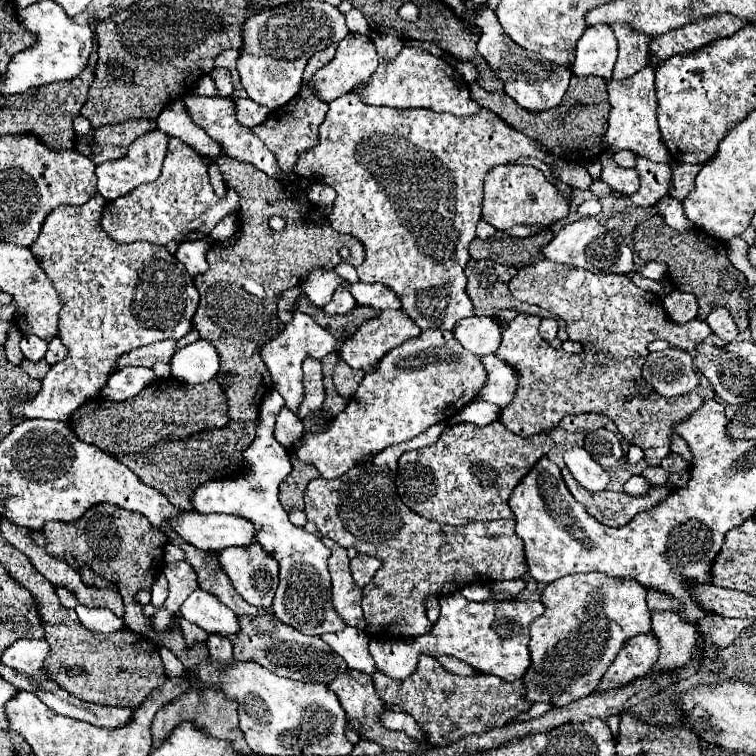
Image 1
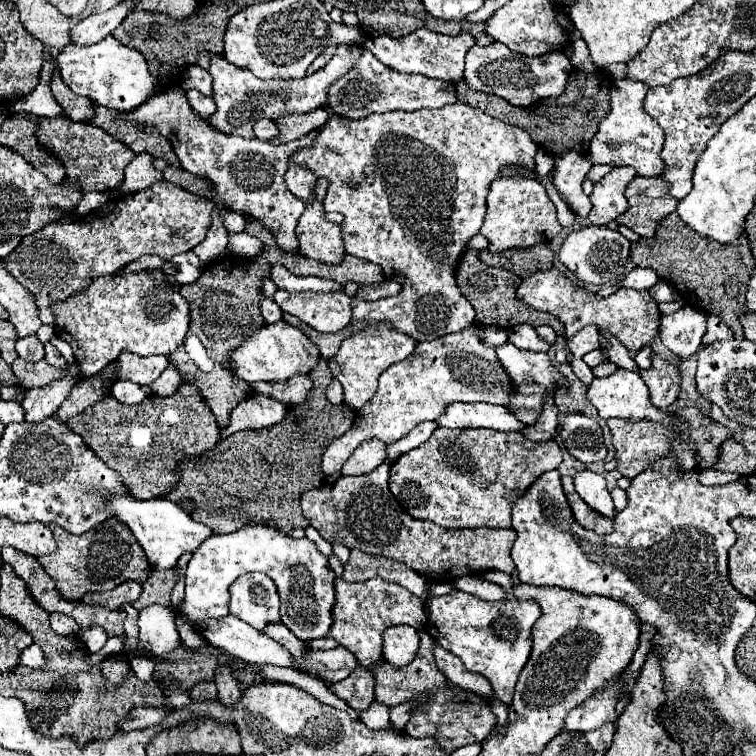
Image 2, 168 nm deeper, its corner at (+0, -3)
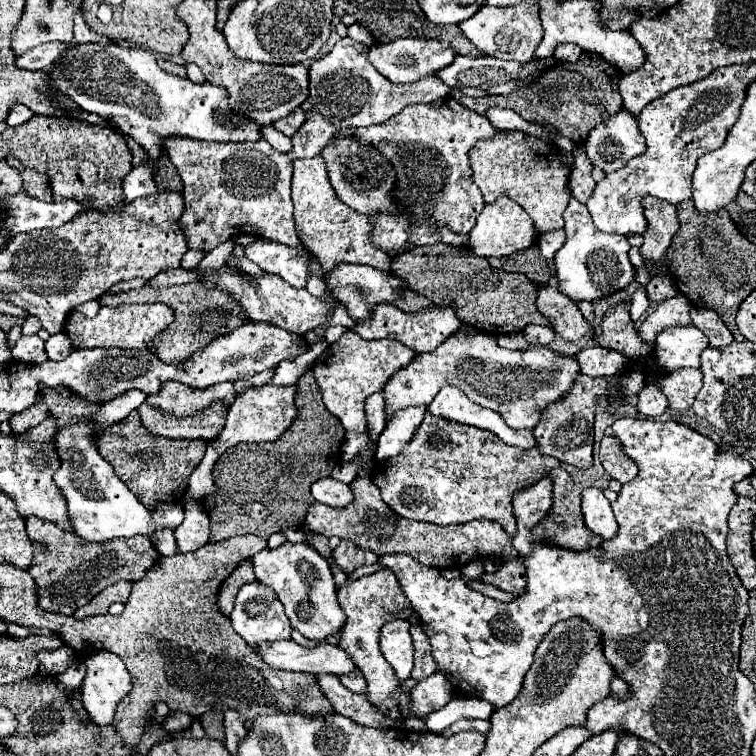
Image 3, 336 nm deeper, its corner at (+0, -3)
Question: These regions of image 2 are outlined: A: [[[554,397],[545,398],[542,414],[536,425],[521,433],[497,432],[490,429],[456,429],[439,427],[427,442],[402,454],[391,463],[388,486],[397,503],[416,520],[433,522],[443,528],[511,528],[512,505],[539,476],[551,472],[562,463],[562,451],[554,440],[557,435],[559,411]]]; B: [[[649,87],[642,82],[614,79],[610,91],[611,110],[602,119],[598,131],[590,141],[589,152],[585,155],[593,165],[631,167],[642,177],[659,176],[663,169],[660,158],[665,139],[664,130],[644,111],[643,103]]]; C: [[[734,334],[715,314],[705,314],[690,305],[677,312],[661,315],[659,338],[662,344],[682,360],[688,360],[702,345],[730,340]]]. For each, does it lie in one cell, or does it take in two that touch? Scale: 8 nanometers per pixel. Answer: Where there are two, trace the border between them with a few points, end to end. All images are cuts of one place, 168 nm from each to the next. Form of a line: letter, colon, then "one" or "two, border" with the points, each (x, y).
A: two, border (520, 433), (532, 440), (553, 439)
B: one
C: two, border (707, 314), (705, 316), (706, 330), (701, 337), (703, 344)

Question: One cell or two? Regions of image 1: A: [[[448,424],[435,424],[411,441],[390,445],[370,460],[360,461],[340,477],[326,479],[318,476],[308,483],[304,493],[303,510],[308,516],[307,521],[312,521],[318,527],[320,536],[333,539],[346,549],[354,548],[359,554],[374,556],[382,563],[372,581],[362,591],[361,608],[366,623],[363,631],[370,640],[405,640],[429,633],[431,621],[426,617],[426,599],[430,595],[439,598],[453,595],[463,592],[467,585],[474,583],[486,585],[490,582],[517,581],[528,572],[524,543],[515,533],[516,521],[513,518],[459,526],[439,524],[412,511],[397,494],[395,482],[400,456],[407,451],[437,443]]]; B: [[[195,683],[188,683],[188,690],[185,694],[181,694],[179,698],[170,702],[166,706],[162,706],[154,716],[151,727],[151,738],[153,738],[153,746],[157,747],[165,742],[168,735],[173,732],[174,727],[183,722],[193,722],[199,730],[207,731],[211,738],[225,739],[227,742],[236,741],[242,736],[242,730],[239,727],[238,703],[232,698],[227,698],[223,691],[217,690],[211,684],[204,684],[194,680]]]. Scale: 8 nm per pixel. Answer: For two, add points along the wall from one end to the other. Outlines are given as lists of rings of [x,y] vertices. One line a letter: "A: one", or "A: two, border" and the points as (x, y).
A: one
B: one

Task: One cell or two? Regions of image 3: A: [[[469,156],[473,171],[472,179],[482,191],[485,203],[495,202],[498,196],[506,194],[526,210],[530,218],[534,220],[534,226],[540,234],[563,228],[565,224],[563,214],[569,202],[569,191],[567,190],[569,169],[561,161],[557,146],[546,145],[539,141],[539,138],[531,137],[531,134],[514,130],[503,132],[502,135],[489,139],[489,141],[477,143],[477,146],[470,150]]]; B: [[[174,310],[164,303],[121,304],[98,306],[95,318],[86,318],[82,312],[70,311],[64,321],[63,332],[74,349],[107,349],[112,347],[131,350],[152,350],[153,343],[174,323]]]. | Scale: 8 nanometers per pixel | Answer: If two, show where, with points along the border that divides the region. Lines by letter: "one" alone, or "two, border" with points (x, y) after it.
A: one
B: one

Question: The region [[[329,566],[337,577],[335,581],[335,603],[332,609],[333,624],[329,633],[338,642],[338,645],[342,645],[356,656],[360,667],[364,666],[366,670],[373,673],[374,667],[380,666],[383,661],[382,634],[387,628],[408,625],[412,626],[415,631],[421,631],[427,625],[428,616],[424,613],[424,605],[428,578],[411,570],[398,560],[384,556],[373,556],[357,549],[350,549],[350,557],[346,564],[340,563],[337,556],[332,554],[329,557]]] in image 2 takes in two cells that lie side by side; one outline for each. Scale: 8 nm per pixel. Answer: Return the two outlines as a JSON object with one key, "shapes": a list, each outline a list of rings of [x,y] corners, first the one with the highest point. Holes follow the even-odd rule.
{"shapes":[[[[350,549],[350,557],[343,564],[344,578],[350,583],[364,582],[382,577],[387,582],[396,582],[412,594],[426,598],[427,579],[405,564],[384,556],[366,554],[363,550]]],[[[337,556],[329,557],[329,566],[336,574],[335,603],[332,609],[333,624],[330,635],[338,645],[346,648],[356,656],[359,666],[369,672],[383,661],[383,632],[391,626],[408,625],[415,631],[424,630],[428,616],[424,613],[426,598],[412,594],[396,582],[387,582],[382,577],[370,578],[364,582],[350,583],[344,578],[343,564]]]]}

